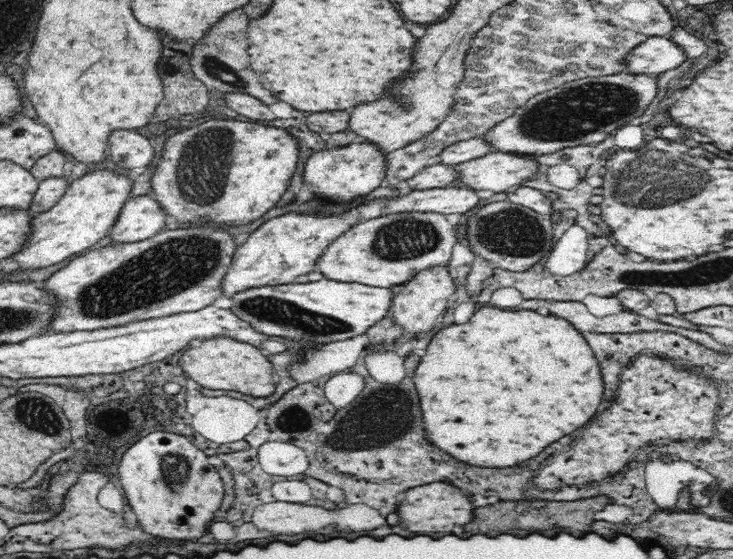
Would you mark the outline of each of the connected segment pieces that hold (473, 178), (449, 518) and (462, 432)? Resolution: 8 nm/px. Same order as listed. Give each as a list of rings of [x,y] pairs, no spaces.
[[[494,151],[452,167],[459,176],[458,187],[507,193],[513,187],[519,187],[524,180],[536,178],[541,170],[537,162],[533,156]]]
[[[444,481],[408,489],[401,495],[396,506],[396,513],[400,518],[399,524],[408,528],[410,532],[420,532],[420,534],[432,534],[432,532],[450,534],[456,526],[464,526],[474,518],[475,508],[470,497],[456,485]]]
[[[491,306],[480,307],[468,322],[462,324],[451,323],[446,328],[440,329],[432,338],[432,342],[425,348],[426,356],[419,360],[420,366],[417,366],[416,376],[413,376],[422,400],[422,412],[424,412],[424,436],[430,443],[440,446],[446,450],[448,455],[452,454],[454,458],[474,464],[474,466],[486,466],[486,468],[506,468],[514,466],[518,462],[524,462],[528,458],[538,456],[548,444],[556,442],[558,438],[570,434],[572,430],[584,426],[594,414],[600,404],[604,394],[604,382],[600,374],[598,360],[592,354],[592,348],[584,340],[580,331],[576,330],[568,320],[558,318],[558,316],[542,316],[536,310],[500,310]]]

